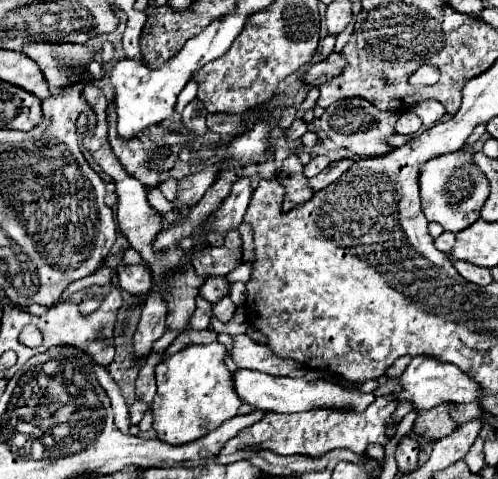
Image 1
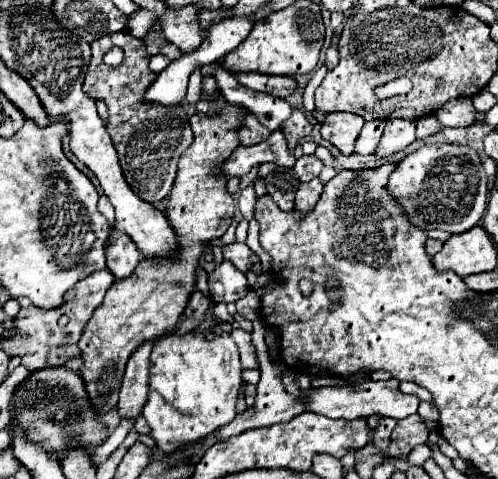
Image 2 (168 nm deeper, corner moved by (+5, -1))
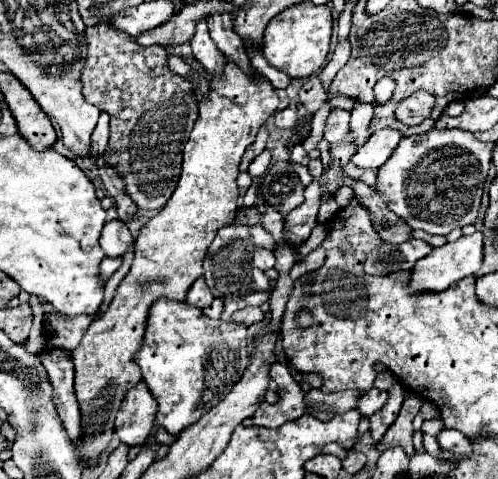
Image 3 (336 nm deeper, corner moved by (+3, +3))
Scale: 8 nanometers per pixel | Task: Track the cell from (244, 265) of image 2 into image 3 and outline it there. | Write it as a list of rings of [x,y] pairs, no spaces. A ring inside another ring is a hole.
[[[255,248],[253,252],[253,258],[251,258],[251,264],[259,270],[269,270],[275,266],[275,256],[271,250],[267,248]]]

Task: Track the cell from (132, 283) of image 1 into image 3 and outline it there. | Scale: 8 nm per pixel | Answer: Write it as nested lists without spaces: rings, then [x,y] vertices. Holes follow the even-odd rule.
[[[109,220],[103,226],[99,244],[109,258],[121,258],[133,246],[133,234],[121,220]]]

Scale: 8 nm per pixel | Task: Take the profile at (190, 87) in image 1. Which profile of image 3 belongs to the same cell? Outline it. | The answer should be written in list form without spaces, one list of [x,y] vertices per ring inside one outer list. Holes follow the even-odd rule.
[[[201,20],[201,24],[197,24],[197,34],[191,40],[191,48],[193,48],[193,58],[205,66],[207,72],[221,76],[223,68],[227,64],[225,56],[217,50],[217,46],[213,44],[213,40],[209,38],[209,28],[207,22]]]

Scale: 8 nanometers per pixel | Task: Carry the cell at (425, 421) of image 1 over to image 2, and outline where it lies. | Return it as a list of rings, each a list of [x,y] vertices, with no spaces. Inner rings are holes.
[[[407,416],[403,420],[397,422],[393,434],[391,434],[391,442],[389,448],[385,450],[385,458],[407,458],[409,452],[413,450],[413,446],[417,444],[425,444],[427,442],[427,428],[421,422],[421,416]]]

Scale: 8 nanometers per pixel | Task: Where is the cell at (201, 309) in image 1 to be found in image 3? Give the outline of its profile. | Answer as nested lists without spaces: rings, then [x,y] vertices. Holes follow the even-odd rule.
[[[203,278],[195,280],[195,284],[191,286],[191,290],[187,294],[187,302],[191,306],[197,306],[197,308],[207,308],[213,302],[213,294],[209,292],[209,288],[207,288]]]

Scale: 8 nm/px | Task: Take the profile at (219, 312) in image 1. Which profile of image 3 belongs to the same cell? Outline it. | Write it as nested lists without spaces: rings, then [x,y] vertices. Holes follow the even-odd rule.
[[[269,364],[269,376],[277,382],[279,386],[279,396],[281,396],[281,404],[269,406],[269,404],[261,404],[257,408],[257,418],[277,418],[277,414],[281,414],[281,420],[255,420],[257,426],[265,426],[265,428],[277,428],[289,420],[295,420],[299,416],[305,414],[305,404],[301,400],[301,388],[299,384],[291,378],[289,370],[285,364]]]

